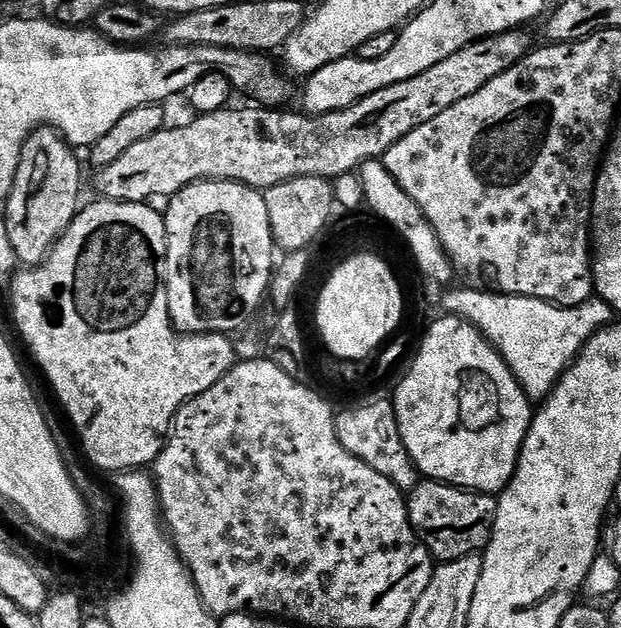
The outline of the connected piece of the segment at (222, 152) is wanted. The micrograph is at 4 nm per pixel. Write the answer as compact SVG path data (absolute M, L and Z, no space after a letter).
M520 28L517 30L507 30L504 34L494 34L493 36L489 36L488 38L478 38L475 42L470 42L465 48L461 48L457 52L453 52L453 56L443 56L441 60L441 64L433 64L433 68L429 68L429 72L421 72L421 76L413 76L413 80L401 80L401 84L393 84L389 88L381 88L381 92L373 92L373 96L365 96L365 100L361 100L357 104L353 104L349 108L345 108L344 110L334 110L333 112L329 112L328 114L316 114L314 116L306 113L306 112L298 112L299 114L286 114L286 109L283 108L255 108L259 110L234 110L234 108L228 108L226 110L218 110L217 112L213 112L212 114L201 114L195 117L192 117L192 122L188 124L188 126L175 126L170 130L170 128L164 128L158 130L156 134L153 136L149 136L149 140L141 140L141 144L133 144L133 148L129 148L129 152L125 152L122 154L118 160L113 160L113 164L109 164L108 166L102 167L98 171L99 174L99 190L104 199L110 200L112 202L141 202L146 203L148 200L155 200L151 198L163 198L162 200L170 199L172 196L179 194L183 189L185 189L189 184L193 184L194 182L206 182L208 180L214 180L216 182L244 182L245 185L251 186L253 189L258 190L260 192L265 192L269 189L270 186L275 186L279 182L288 182L289 180L293 180L294 178L325 178L328 180L336 180L335 178L339 178L342 174L347 174L350 172L358 171L359 167L363 165L364 162L373 162L379 159L382 159L383 154L389 148L393 148L393 144L397 144L397 140L401 140L404 138L409 132L413 132L413 128L421 128L421 124L429 124L429 120L433 120L433 116L441 116L441 112L445 112L445 108L453 108L453 104L457 104L457 100L465 100L465 96L473 96L473 92L477 92L481 88L485 88L485 84L489 84L489 80L493 80L499 74L505 73L509 68L513 68L518 64L518 62L527 57L528 54L531 53L533 49L533 43L531 43L531 38L527 35L528 31L526 29Z

